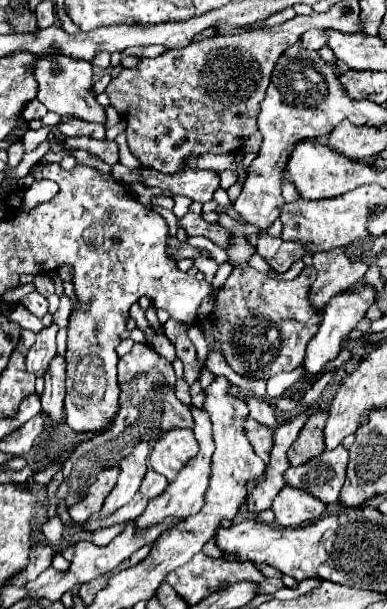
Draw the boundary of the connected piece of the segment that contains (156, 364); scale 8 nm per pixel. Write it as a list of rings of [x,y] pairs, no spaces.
[[[135,343],[133,349],[119,359],[119,385],[127,383],[129,379],[135,379],[141,373],[149,373],[151,369],[159,371],[165,377],[167,385],[175,389],[177,379],[173,365],[165,357],[155,353],[147,343]]]

